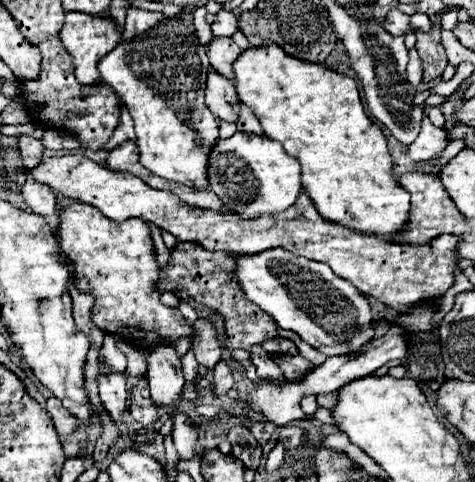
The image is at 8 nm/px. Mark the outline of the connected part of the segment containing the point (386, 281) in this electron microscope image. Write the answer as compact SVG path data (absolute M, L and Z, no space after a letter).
M81 154L45 158L45 162L41 162L37 168L25 170L25 174L31 174L37 182L53 188L57 196L67 196L99 208L107 218L115 222L123 222L135 216L145 222L157 224L159 228L171 232L177 240L199 242L207 250L221 250L231 254L255 254L267 248L283 246L309 260L329 264L337 276L349 280L363 294L377 298L379 302L395 308L397 312L405 312L405 308L411 308L419 300L443 296L451 288L453 270L457 268L455 244L459 236L441 234L421 246L421 244L397 244L377 236L357 234L345 226L323 220L305 192L301 192L297 202L281 214L243 220L239 216L229 216L215 210L189 206L181 202L179 196L175 196L173 192L153 190L137 176L109 170Z

